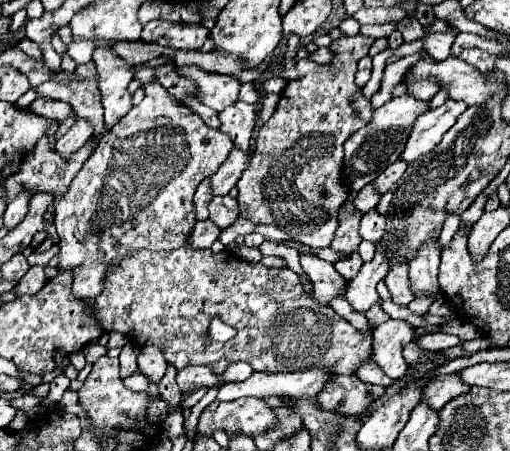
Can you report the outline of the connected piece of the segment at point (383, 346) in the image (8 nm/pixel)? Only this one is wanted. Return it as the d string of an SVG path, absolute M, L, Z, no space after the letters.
M389 320L373 330L373 360L391 380L405 376L407 362L401 352L411 340L411 324L403 320Z

